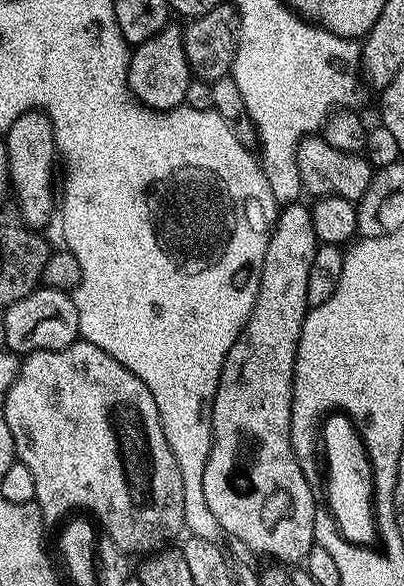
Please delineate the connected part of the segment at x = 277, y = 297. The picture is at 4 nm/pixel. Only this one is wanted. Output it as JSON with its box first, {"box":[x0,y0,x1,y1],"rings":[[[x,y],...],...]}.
{"box":[203,201,317,564],"rings":[[[302,201],[284,205],[278,211],[275,225],[271,231],[271,239],[265,252],[261,280],[255,291],[255,307],[245,324],[245,328],[239,332],[239,339],[229,348],[229,356],[225,356],[225,364],[221,368],[221,376],[217,384],[217,392],[213,400],[213,420],[211,431],[213,432],[213,448],[209,448],[209,464],[205,464],[205,480],[203,491],[205,492],[205,504],[209,504],[209,512],[217,516],[217,524],[224,535],[232,534],[241,545],[255,554],[264,554],[267,560],[274,560],[279,564],[299,564],[306,559],[315,540],[315,504],[313,500],[313,488],[309,488],[309,480],[305,480],[305,472],[301,472],[301,464],[291,447],[291,396],[293,394],[293,380],[295,379],[295,357],[299,347],[299,337],[303,321],[308,312],[307,293],[305,288],[309,284],[309,264],[313,264],[313,252],[317,245],[313,232],[313,220],[311,211]]]}

